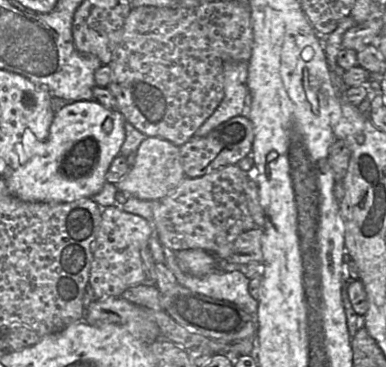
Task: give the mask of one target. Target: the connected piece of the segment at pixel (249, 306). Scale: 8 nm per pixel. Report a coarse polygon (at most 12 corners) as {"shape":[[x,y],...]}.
{"shape":[[163,247],[165,265],[193,292],[232,302],[255,315],[258,301],[240,271],[194,276],[175,251]]}

